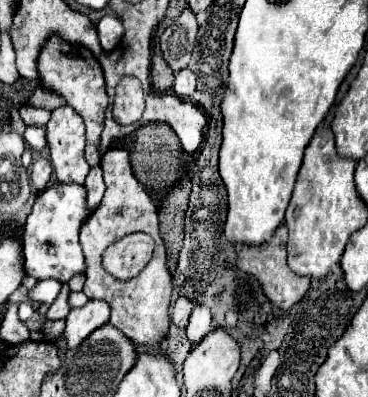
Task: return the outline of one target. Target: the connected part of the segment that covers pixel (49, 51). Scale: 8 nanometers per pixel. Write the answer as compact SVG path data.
M52 34L46 44L40 50L38 56L38 74L40 74L40 84L42 88L62 96L68 106L72 106L86 124L86 160L90 166L100 164L100 134L104 128L104 112L108 106L108 94L106 94L106 84L102 76L102 68L94 54L80 46L80 44L70 44L62 40L58 34Z

